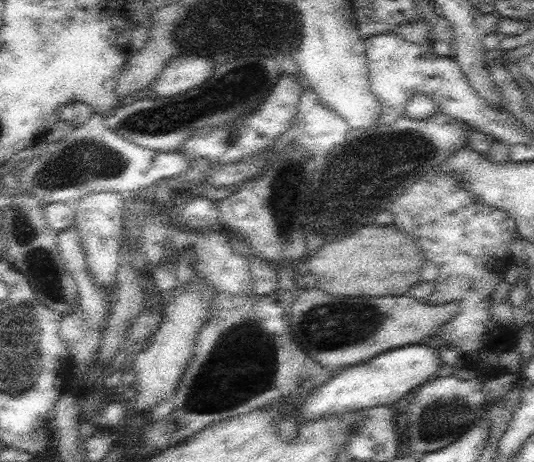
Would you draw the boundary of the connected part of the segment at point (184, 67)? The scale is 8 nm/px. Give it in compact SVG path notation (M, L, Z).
M196 54L177 55L172 58L151 86L154 96L168 98L180 96L200 87L214 73L215 65L207 57Z

